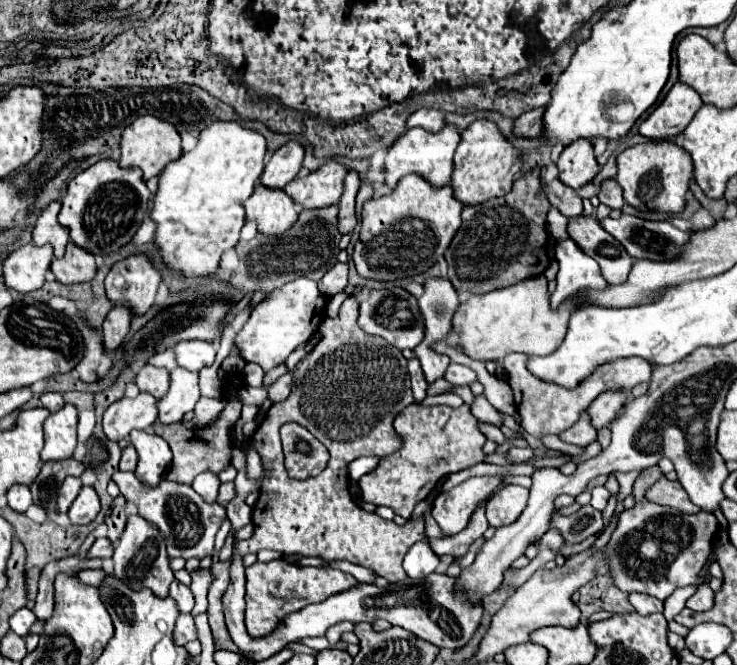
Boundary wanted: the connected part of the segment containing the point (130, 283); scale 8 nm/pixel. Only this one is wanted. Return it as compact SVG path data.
M131 255L111 267L105 277L107 299L127 305L133 315L145 315L153 305L161 275L145 255Z

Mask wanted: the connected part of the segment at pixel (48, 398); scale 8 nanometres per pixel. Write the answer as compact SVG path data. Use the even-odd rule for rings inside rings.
M43 393L41 395L41 405L45 409L49 409L51 413L55 413L55 411L59 411L65 405L65 401L63 401L61 393Z

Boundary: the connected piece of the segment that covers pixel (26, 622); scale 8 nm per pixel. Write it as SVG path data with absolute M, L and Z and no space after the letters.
M23 607L23 609L19 609L11 619L9 619L9 625L11 625L11 629L17 633L17 635L21 635L21 637L25 637L27 633L29 633L29 627L35 623L35 615L33 615L33 611L31 609L27 609L27 607Z

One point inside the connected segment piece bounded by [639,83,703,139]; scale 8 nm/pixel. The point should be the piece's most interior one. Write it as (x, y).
(673, 115)

